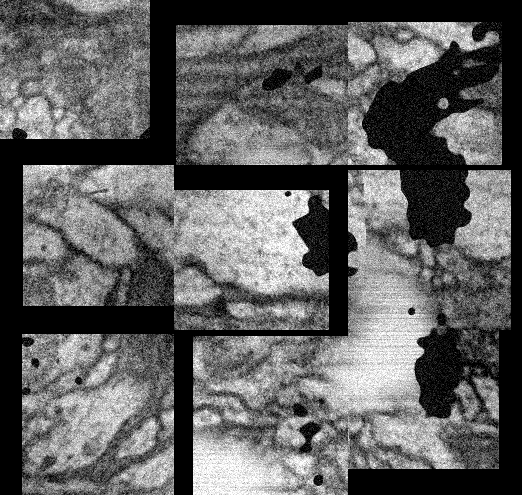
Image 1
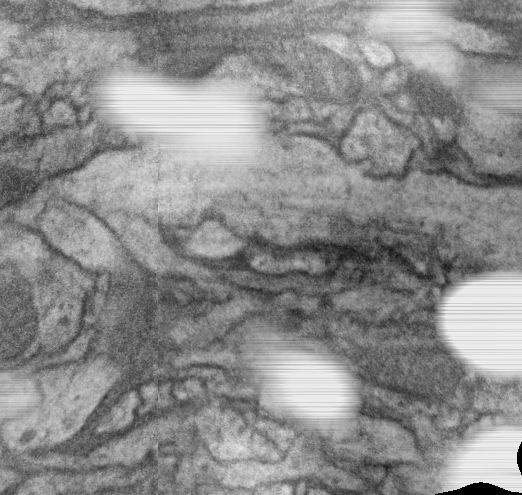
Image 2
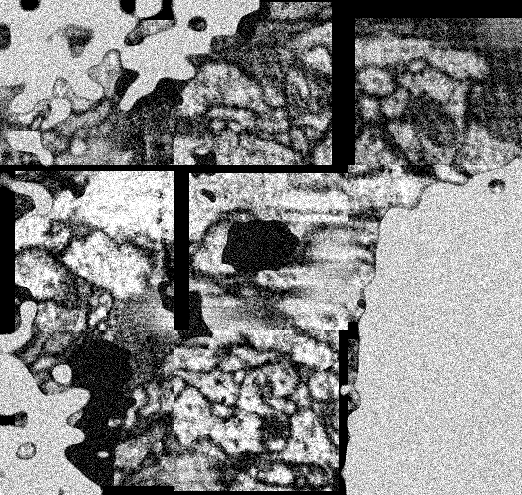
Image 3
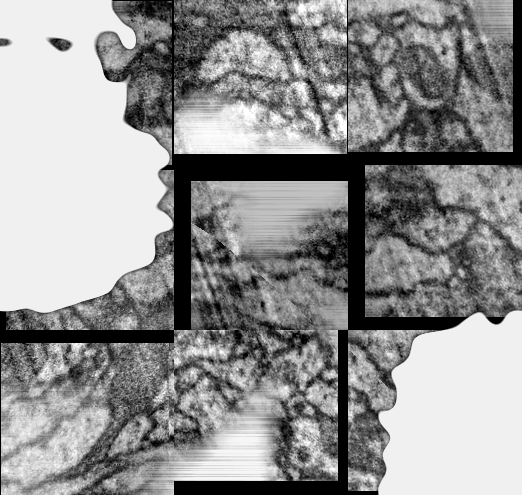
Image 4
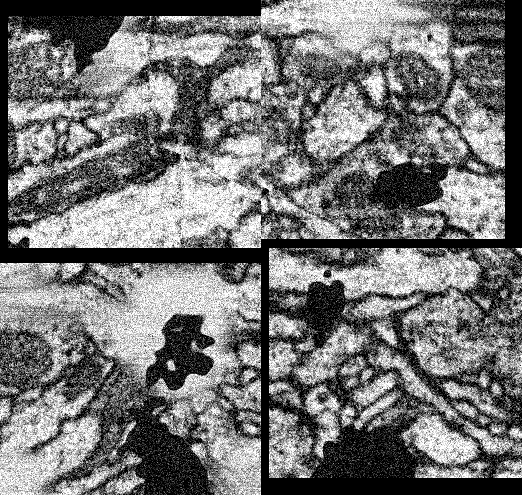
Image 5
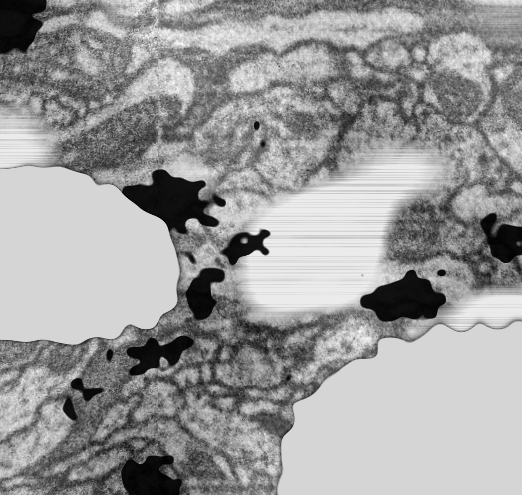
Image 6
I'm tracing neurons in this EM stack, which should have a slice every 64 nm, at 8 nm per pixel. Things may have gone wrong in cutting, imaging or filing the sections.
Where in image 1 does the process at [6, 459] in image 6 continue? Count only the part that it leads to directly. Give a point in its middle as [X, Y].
[88, 419]

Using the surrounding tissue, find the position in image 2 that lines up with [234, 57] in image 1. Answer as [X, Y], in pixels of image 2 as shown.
[233, 10]

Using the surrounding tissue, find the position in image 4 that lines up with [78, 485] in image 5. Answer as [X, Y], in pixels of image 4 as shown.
[74, 485]

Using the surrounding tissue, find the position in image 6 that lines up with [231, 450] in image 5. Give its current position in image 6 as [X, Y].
[216, 428]

